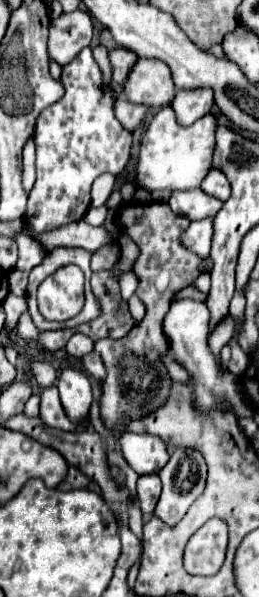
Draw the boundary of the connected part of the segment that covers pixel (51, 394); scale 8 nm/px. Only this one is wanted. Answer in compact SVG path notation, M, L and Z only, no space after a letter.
M50 386L46 390L42 390L42 402L40 402L40 418L46 422L46 426L54 426L54 428L60 428L60 430L80 430L80 424L78 422L72 422L62 404L60 404L60 398L58 398L58 388L56 386Z

